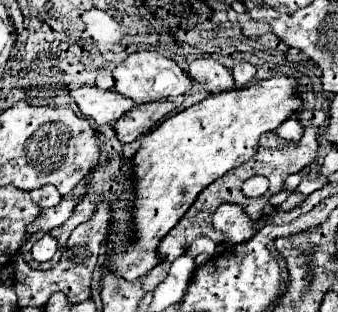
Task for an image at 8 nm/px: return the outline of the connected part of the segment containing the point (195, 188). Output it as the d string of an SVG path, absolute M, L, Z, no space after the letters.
M276 74L270 80L256 82L250 88L228 90L220 94L210 94L206 100L166 118L158 128L140 138L140 148L132 158L134 164L134 206L132 206L132 246L120 252L110 252L106 268L116 272L124 280L138 280L146 276L156 264L160 264L158 244L160 240L180 222L188 212L198 194L210 186L216 178L224 176L228 170L252 160L258 152L258 138L266 132L276 130L284 120L288 120L296 110L300 110L302 100L296 96L296 80Z

